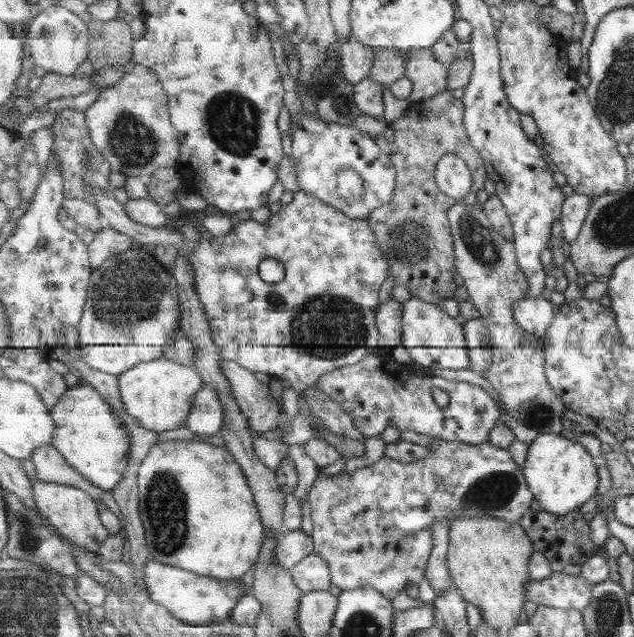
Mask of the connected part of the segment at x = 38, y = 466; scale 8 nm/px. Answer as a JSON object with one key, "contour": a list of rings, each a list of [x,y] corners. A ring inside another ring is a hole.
{"contour":[[[38,447],[31,459],[36,471],[36,478],[42,482],[54,482],[82,488],[90,492],[95,499],[101,497],[110,490],[102,489],[94,485],[86,477],[82,476],[68,460],[64,459],[56,447]]]}

